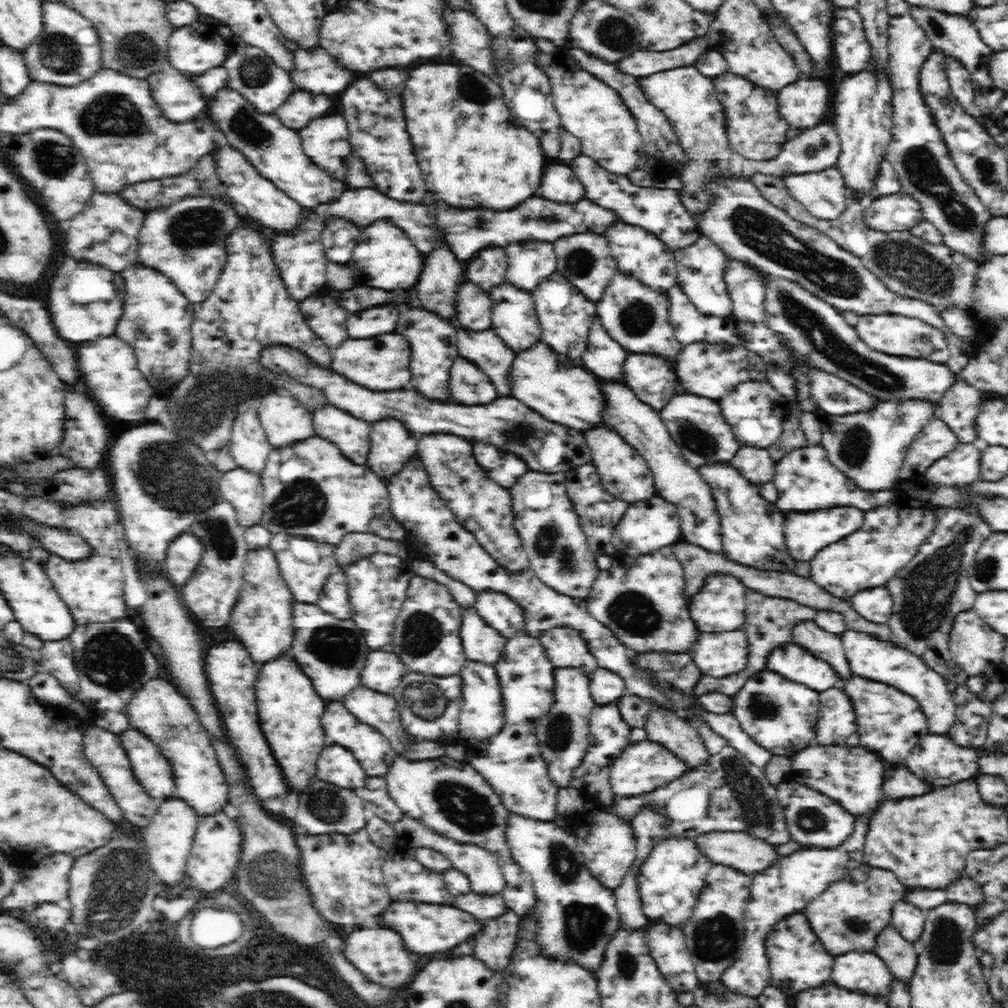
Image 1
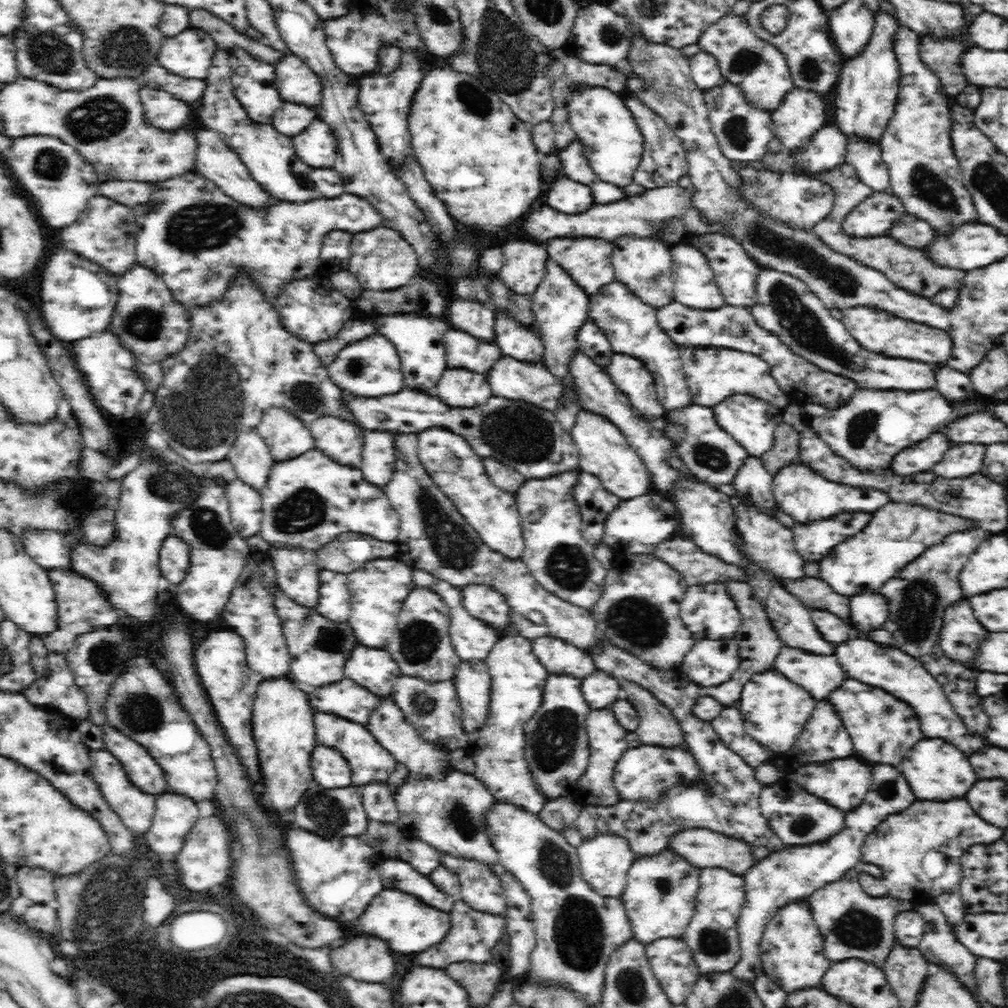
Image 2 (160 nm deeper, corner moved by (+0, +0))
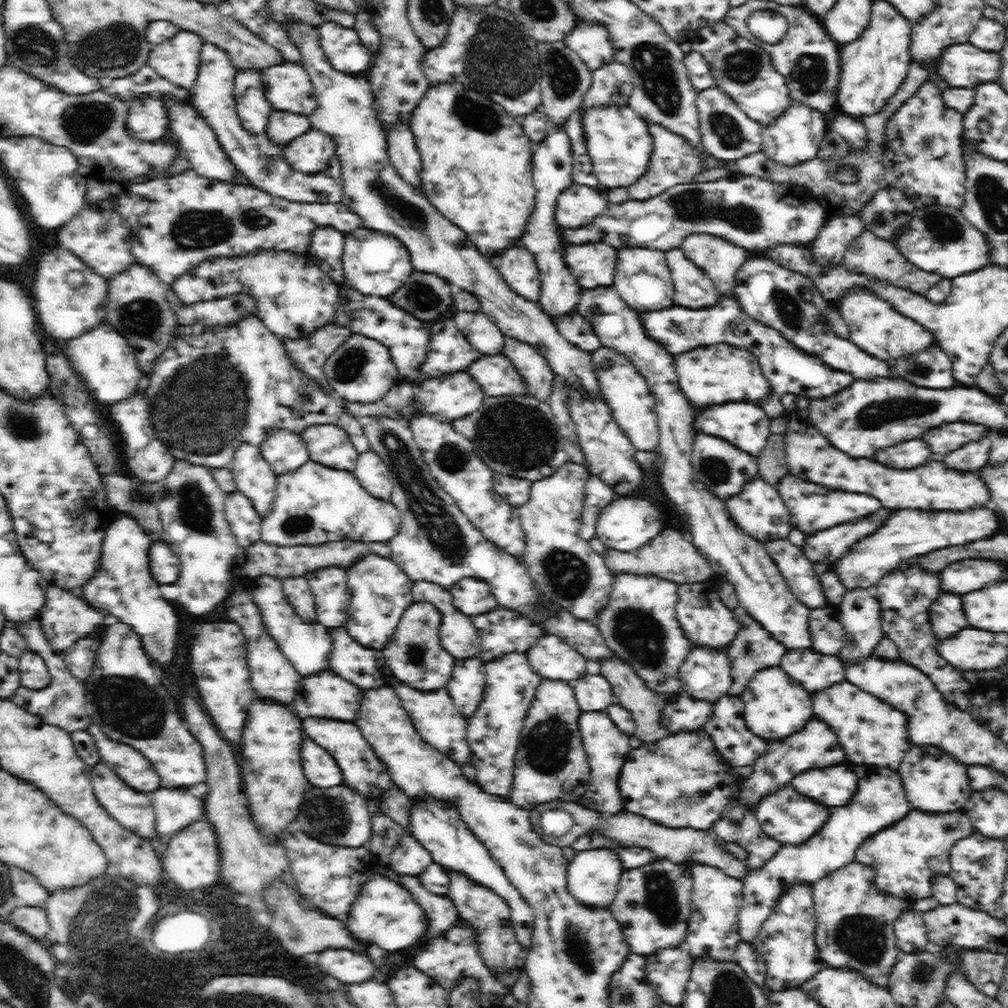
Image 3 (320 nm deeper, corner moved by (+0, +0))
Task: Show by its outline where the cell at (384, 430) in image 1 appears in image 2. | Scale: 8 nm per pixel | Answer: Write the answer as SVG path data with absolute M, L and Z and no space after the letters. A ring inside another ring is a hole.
M366 432L362 450L362 473L372 484L383 486L396 472L396 434L392 432Z

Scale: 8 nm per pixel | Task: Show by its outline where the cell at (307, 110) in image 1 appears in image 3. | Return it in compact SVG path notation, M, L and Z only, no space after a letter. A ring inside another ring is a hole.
M275 109L271 112L266 133L274 143L285 146L311 129L308 115Z

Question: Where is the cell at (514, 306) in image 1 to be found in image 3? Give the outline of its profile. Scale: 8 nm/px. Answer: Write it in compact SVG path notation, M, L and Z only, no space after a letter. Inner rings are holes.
M504 335L504 344L501 353L507 356L514 367L521 372L522 378L529 385L528 397L546 401L552 392L552 379L555 372L549 362L534 345L521 341L513 336Z

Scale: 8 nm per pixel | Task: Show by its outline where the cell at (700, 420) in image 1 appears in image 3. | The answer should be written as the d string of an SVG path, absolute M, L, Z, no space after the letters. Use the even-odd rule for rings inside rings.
M701 430L695 433L691 459L696 480L704 483L706 488L722 500L726 500L731 494L739 493L744 483L759 472L757 457L740 450L728 440L710 436L710 433Z

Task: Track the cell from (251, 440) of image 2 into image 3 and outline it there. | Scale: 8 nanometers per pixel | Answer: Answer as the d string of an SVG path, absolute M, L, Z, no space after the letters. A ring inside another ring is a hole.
M242 442L234 450L229 466L237 490L252 499L260 518L264 516L275 495L276 473L262 455L260 446Z

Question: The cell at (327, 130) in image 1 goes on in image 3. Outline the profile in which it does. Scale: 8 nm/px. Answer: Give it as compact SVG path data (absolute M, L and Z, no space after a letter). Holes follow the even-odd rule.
M311 127L284 146L286 162L303 173L322 171L334 158L335 142L321 130Z

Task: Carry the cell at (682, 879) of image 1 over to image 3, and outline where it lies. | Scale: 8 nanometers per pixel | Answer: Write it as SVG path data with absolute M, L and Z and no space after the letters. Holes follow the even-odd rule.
M659 857L642 867L626 869L610 908L622 923L630 951L646 956L658 948L680 946L691 915L693 879L690 866Z

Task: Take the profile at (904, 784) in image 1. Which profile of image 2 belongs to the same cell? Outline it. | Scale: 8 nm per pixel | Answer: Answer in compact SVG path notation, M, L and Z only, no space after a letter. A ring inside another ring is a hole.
M874 764L872 774L874 774L874 780L866 800L859 808L847 812L846 826L840 834L824 842L812 843L810 846L796 846L796 848L784 846L759 860L742 876L746 894L737 920L742 956L738 956L738 964L730 970L734 978L754 984L754 980L760 974L764 974L760 960L754 960L754 958L760 956L760 942L766 925L777 915L777 912L790 903L806 900L826 884L840 880L846 872L854 869L862 861L862 846L865 838L874 832L874 829L889 814L902 812L917 801L908 781L896 768Z

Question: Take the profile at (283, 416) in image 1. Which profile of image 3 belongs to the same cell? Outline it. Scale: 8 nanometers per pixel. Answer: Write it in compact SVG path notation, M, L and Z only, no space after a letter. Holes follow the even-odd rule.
M287 428L267 429L260 447L276 476L297 469L309 459L308 445L302 432Z

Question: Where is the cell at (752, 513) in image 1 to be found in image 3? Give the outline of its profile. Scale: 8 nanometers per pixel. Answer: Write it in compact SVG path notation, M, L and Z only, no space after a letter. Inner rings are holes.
M787 538L766 539L761 545L802 603L811 609L825 606L819 575L812 569L813 562L808 560L802 549Z

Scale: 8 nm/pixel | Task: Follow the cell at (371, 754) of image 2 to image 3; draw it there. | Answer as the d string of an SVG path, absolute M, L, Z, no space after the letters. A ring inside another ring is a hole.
M304 718L304 728L306 728L306 734L312 742L326 748L338 760L346 787L358 791L366 800L370 797L381 796L385 790L390 788L392 777L390 777L388 768L377 756L377 753L372 750L372 746L362 735L358 725L350 721L328 720L327 718Z

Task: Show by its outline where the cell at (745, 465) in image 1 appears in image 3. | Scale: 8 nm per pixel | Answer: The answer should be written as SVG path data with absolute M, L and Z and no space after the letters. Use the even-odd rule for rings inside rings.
M759 474L749 478L739 493L731 494L724 501L738 525L760 542L770 538L788 538L793 528L789 521L789 512L777 487L766 482L766 479Z

